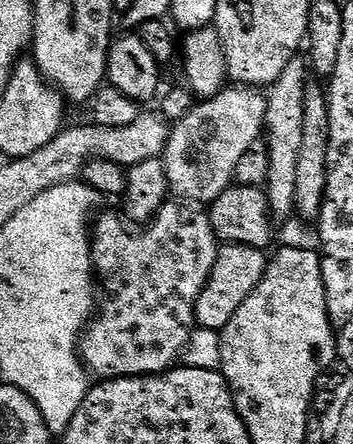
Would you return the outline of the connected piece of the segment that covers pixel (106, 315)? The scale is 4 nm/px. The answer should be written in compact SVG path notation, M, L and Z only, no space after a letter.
M169 201L161 207L160 212L148 220L146 225L133 225L123 214L108 211L105 215L97 214L94 219L94 226L90 231L90 242L92 245L92 266L95 278L104 286L104 291L108 296L104 300L99 300L98 310L94 318L89 322L78 348L80 352L80 362L83 363L85 371L89 376L97 380L105 379L135 379L146 375L163 375L165 371L171 371L173 367L181 362L182 356L188 350L188 343L192 340L193 331L196 326L196 302L214 269L216 252L218 250L218 240L214 229L210 225L210 217L207 210L201 209L188 201Z

